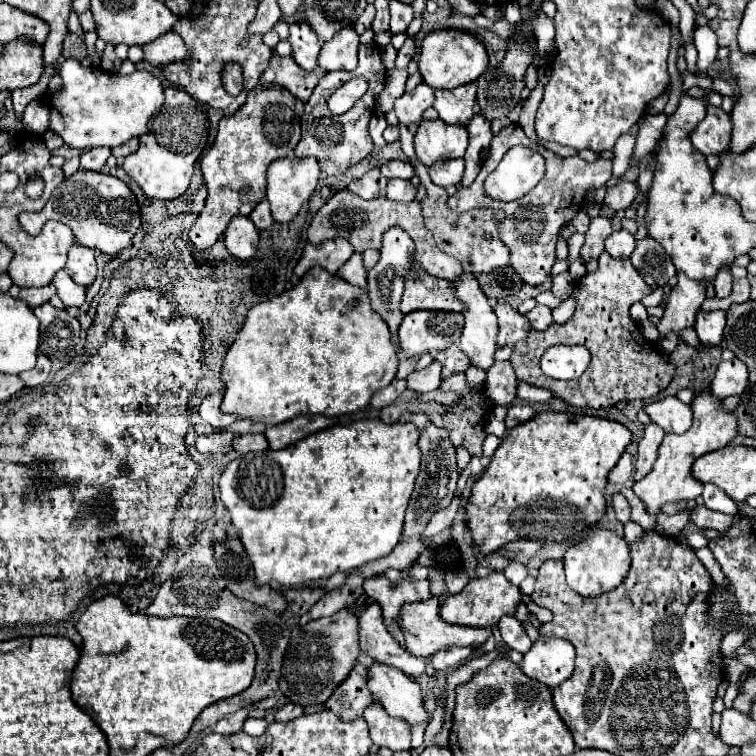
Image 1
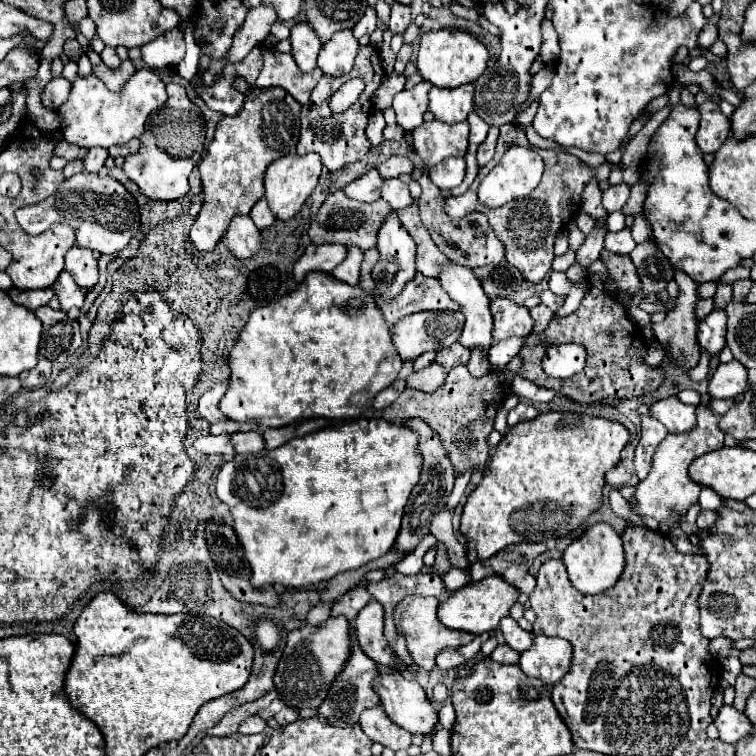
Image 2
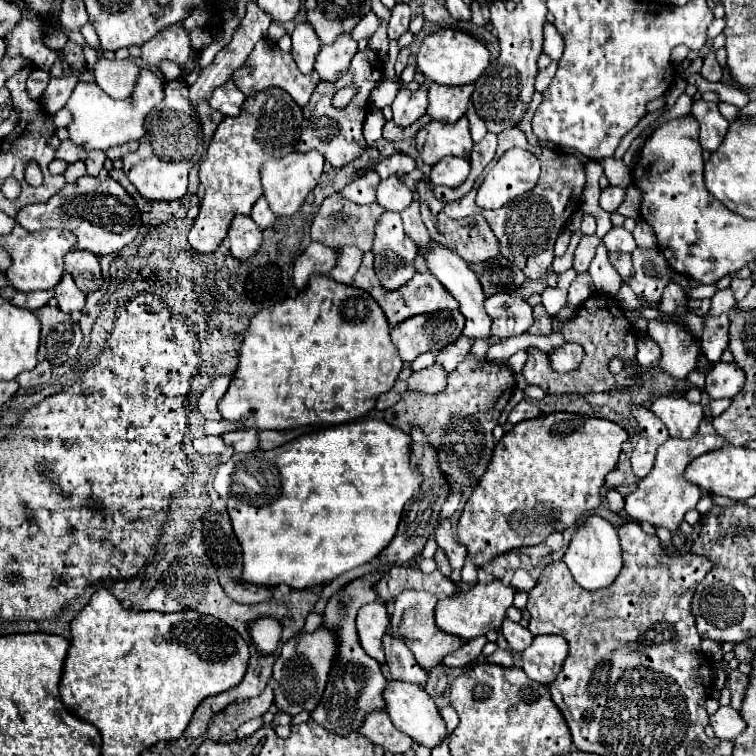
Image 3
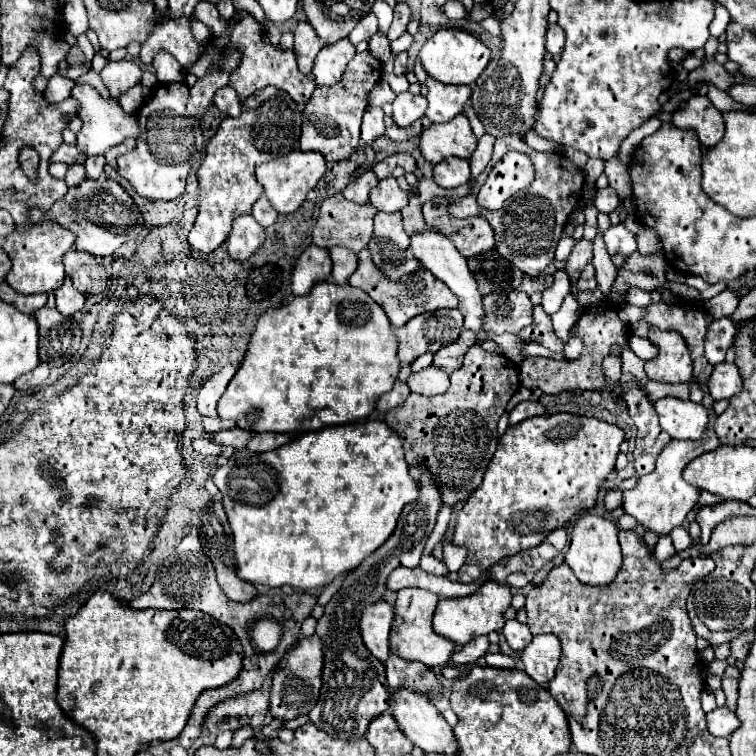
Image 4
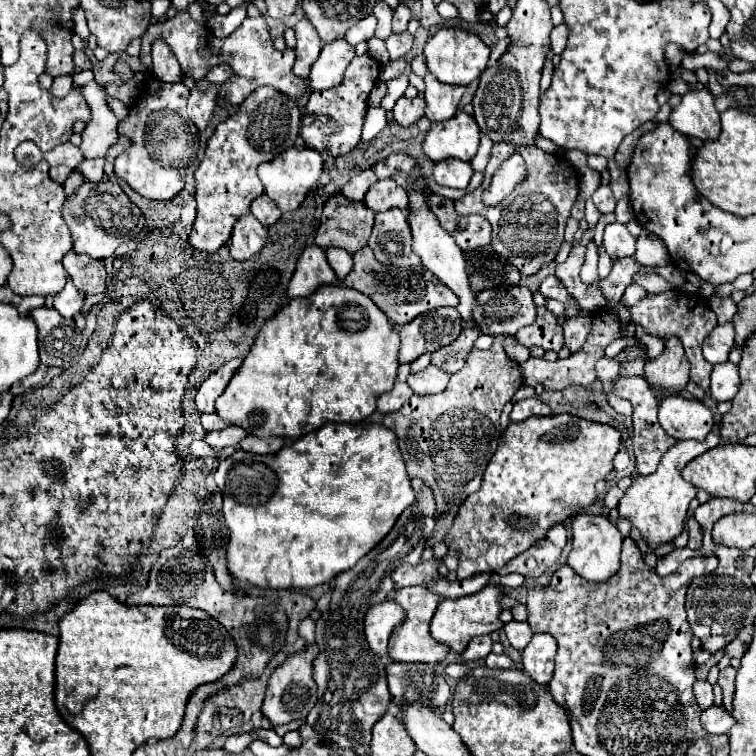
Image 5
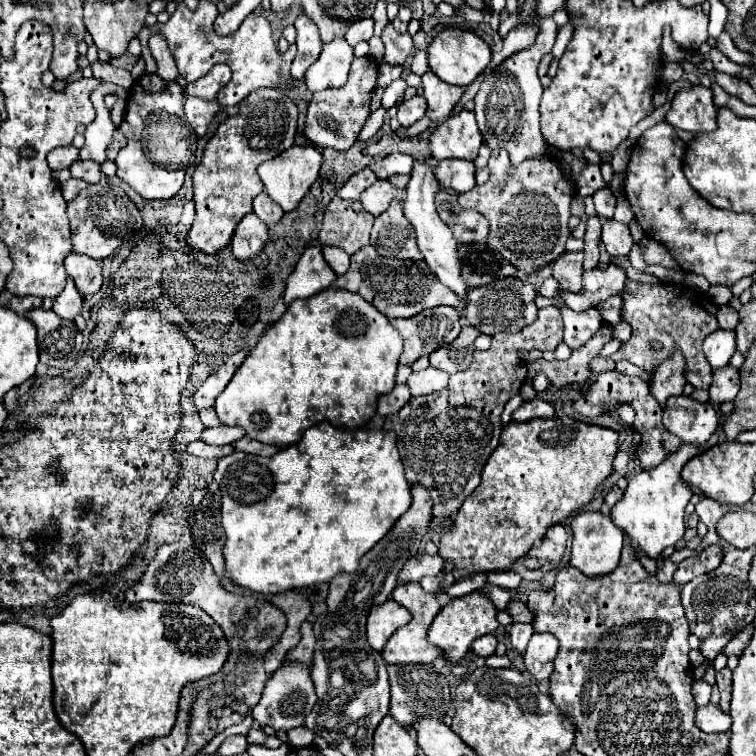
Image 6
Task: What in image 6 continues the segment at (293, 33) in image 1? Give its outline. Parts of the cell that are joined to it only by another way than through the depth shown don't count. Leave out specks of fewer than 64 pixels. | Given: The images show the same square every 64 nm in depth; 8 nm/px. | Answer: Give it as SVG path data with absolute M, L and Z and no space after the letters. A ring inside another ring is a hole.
M300 14L294 22L296 30L298 30L298 38L296 38L296 58L292 62L292 76L296 80L304 80L306 70L318 60L320 50L322 50L322 40L318 36L318 28L316 24L312 24L312 20L308 20L306 14Z

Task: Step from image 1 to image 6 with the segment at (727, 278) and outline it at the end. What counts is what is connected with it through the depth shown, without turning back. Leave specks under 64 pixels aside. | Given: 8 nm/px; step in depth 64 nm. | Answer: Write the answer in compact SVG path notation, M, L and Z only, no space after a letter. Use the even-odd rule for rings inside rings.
M728 304L726 306L718 306L716 318L718 318L720 328L726 328L726 330L734 330L736 324L738 324L738 312Z

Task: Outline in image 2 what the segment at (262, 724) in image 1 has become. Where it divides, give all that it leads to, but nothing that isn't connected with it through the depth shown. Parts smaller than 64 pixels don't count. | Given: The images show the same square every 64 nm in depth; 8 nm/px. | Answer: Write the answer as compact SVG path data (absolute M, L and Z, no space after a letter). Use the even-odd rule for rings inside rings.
M252 716L252 718L248 718L242 726L240 726L240 732L242 734L258 734L258 732L262 732L266 728L266 722L260 718L260 716Z

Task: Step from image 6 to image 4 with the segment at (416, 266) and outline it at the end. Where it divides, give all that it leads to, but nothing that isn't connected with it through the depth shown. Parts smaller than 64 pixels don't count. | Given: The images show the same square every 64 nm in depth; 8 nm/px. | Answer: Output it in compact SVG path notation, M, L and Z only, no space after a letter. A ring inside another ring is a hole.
M362 250L360 254L360 264L358 270L350 276L348 284L354 288L362 288L364 292L370 294L370 298L386 312L386 316L390 318L392 326L402 326L406 324L410 318L422 314L422 312L434 312L440 308L458 308L458 300L456 296L448 290L446 284L442 284L438 278L432 276L432 272L420 268L414 274L408 274L406 278L402 278L400 282L390 282L372 262L372 256L368 250Z

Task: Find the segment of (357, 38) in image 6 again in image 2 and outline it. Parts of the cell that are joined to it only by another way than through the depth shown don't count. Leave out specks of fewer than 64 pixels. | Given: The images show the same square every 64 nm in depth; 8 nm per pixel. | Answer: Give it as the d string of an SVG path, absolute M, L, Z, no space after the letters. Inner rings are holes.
M368 6L366 12L364 12L364 16L362 16L362 18L358 20L358 24L354 26L354 36L360 38L360 36L364 36L364 34L372 34L374 30L376 30L376 12L374 12L372 6Z

